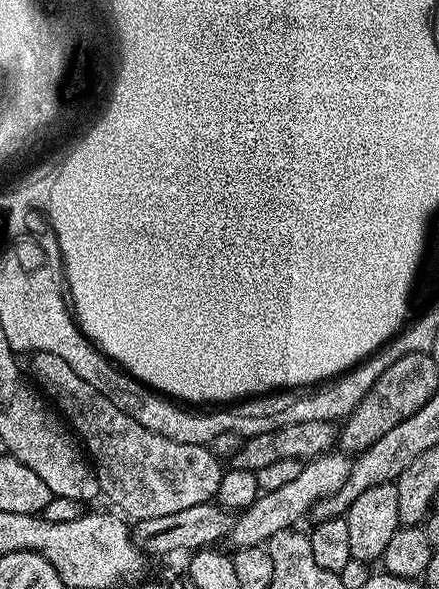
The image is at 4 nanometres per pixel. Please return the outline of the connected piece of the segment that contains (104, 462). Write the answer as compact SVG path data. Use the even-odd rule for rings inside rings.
M38 351L28 361L33 368L32 380L79 438L88 460L97 471L104 500L109 500L114 510L138 522L156 519L158 515L175 515L175 511L216 498L223 465L208 445L175 443L175 439L163 439L163 435L147 431L143 423L123 412L103 391L91 387L87 379L79 379L59 355Z

